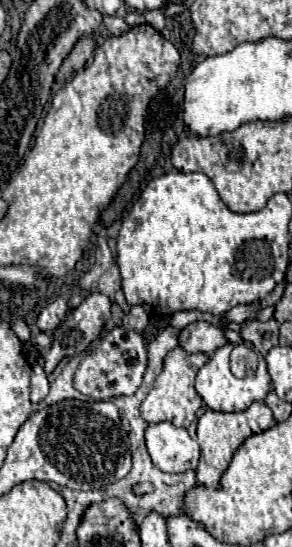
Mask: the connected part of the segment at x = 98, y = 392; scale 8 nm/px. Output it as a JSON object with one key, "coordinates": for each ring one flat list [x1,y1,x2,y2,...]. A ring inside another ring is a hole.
{"coordinates":[[114,327,110,333,106,333,100,339,100,345,96,347,94,353,86,355,74,375,74,387,94,399,94,401,102,401,102,399,110,399,116,395,134,395,136,389,142,383,142,375,146,371,146,343,142,339,140,333,124,329,124,327]]}

